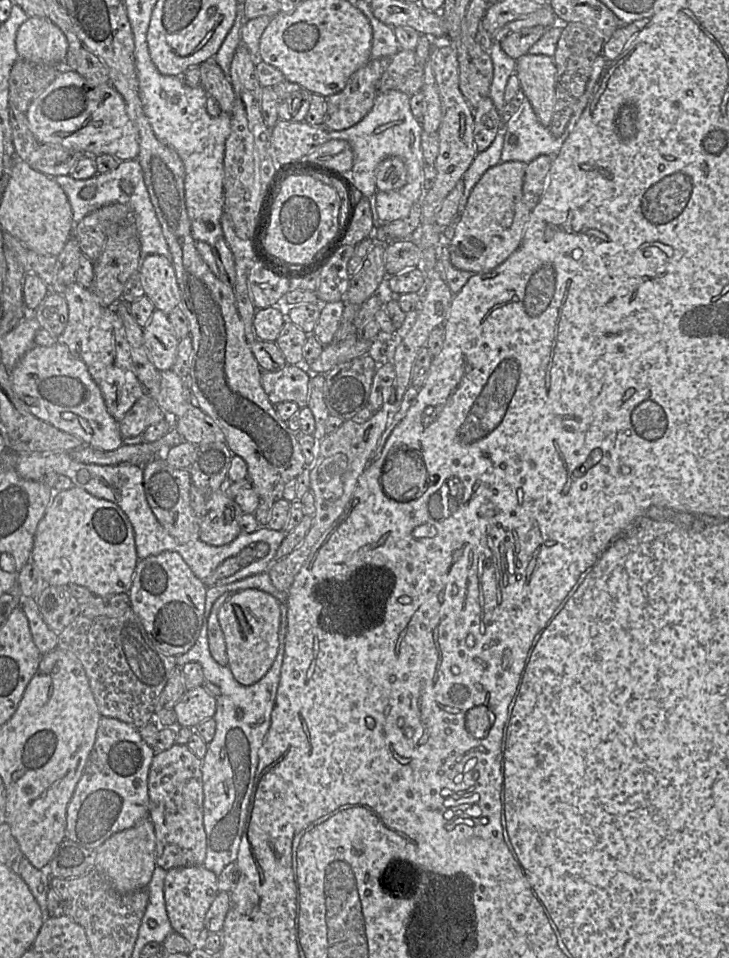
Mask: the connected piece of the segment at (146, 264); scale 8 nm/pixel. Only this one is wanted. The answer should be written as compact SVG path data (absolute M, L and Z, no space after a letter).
M161 255L143 257L138 272L147 298L157 310L170 314L181 302L172 261Z

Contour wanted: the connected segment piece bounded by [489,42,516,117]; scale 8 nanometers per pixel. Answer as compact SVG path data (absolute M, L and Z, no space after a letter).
M494 42L490 50L493 64L493 78L489 97L500 116L504 113L504 92L511 74L515 73L516 60L509 57L501 48L500 42Z

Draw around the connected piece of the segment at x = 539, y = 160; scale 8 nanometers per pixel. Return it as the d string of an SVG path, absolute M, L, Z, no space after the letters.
M540 155L526 166L522 191L524 203L530 211L538 204L546 188L552 158L553 156Z

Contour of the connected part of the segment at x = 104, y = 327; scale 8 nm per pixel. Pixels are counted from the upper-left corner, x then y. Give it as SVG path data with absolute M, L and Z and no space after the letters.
M77 282L70 284L63 292L63 296L68 305L68 322L59 336L59 341L82 359L101 391L108 413L116 421L120 421L134 403L147 392L134 373L123 323L114 307L103 306L91 289Z

